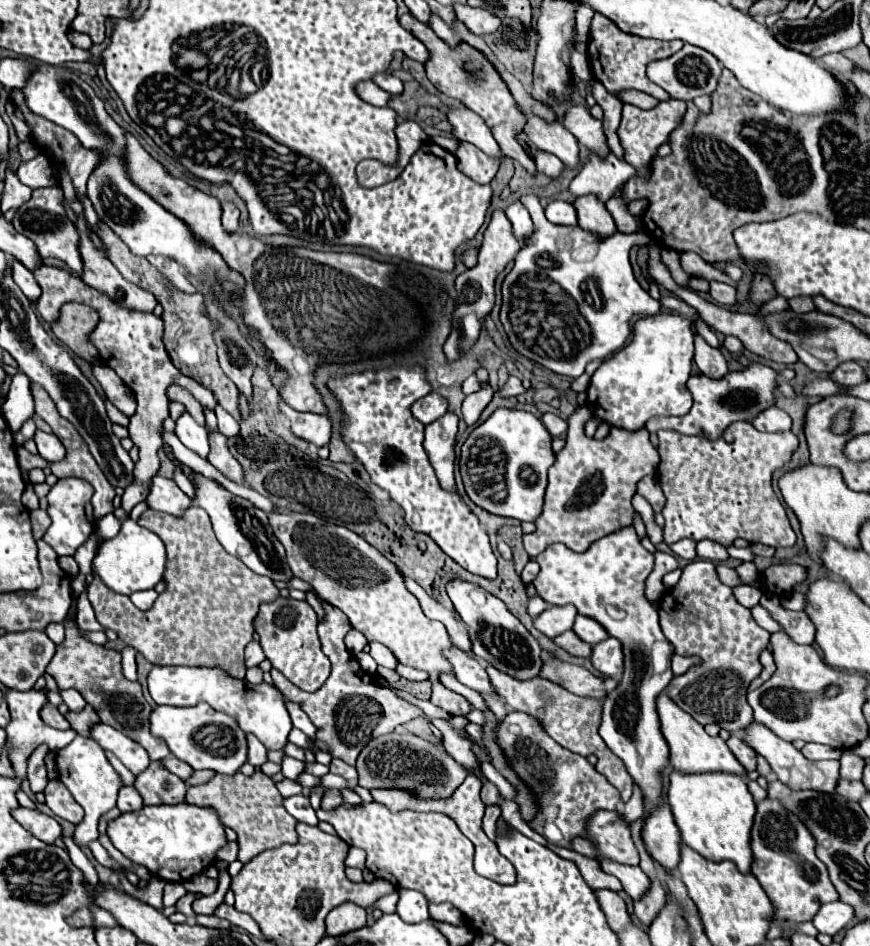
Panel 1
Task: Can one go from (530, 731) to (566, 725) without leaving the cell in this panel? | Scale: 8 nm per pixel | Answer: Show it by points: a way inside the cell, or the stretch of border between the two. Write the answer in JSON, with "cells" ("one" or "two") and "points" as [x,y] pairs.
{"cells":"two","points":[[511,710],[520,711],[535,718],[536,722],[540,723],[543,731],[557,741],[559,745],[587,758]]}

